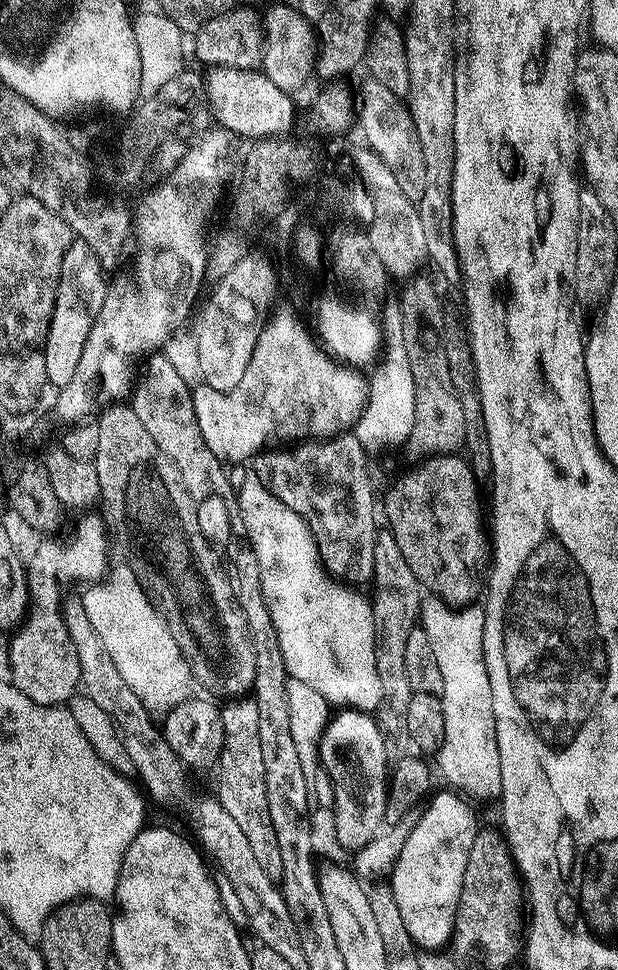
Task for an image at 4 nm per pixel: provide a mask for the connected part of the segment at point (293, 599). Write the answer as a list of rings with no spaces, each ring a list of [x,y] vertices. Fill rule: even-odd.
[[[248,474],[240,484],[240,493],[236,492],[234,497],[240,511],[242,530],[248,535],[244,536],[257,556],[261,570],[261,592],[277,632],[278,646],[289,677],[306,682],[306,686],[318,690],[318,694],[322,694],[329,705],[375,713],[375,708],[381,707],[383,694],[376,671],[376,626],[372,618],[372,606],[365,593],[363,596],[347,588],[346,583],[324,573],[320,565],[320,552],[316,549],[317,537],[308,521],[283,504],[277,496],[270,494],[270,490],[266,490],[256,475]],[[324,588],[336,588],[336,612],[324,612]]]

